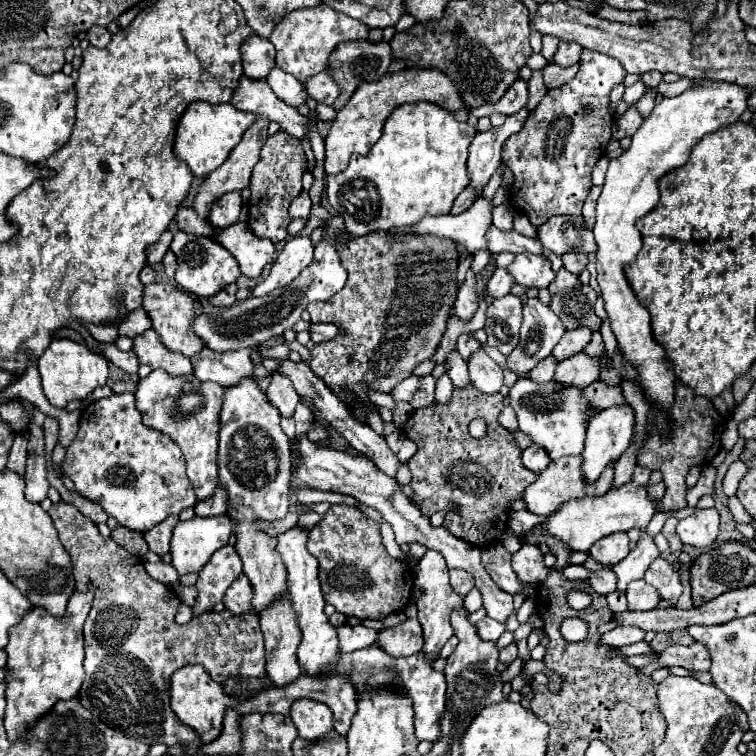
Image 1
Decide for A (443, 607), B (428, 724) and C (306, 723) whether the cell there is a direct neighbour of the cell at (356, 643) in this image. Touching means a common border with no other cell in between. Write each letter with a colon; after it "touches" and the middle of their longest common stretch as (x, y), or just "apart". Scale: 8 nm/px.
A: apart
B: touches (357, 650)
C: apart

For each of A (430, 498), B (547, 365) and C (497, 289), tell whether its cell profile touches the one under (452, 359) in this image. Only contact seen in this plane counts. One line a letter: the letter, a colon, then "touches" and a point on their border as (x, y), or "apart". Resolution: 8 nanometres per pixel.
A: touches (462, 386)
B: apart
C: apart

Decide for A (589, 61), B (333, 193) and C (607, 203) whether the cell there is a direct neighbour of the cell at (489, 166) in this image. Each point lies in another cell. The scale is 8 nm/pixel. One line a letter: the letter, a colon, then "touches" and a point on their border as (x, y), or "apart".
A: touches (510, 136)
B: touches (467, 159)
C: apart

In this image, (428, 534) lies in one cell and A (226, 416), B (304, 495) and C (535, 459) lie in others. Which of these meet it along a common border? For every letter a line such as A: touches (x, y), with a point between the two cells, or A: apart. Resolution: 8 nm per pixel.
A: touches (293, 462)
B: touches (305, 487)
C: apart

